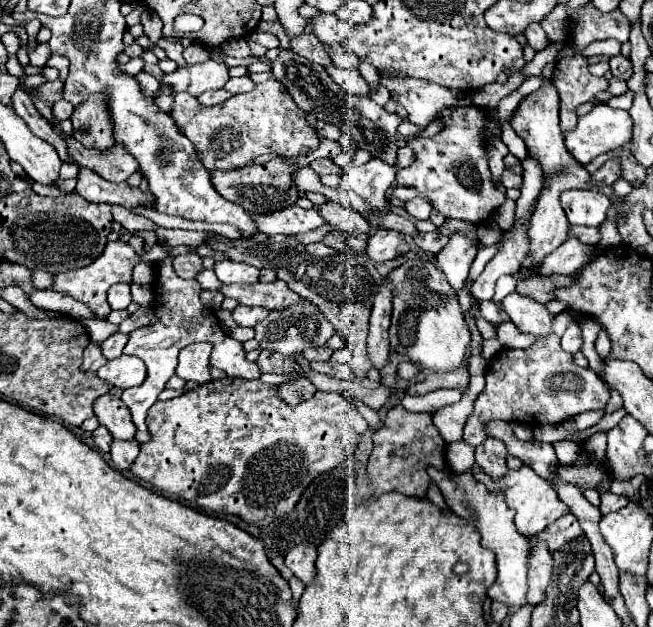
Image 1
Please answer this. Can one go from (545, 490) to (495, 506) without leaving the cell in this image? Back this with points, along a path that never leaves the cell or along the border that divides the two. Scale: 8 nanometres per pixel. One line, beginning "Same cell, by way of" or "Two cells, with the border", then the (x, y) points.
Two cells, with the border (473, 469), (477, 481), (486, 485), (488, 490), (501, 492), (504, 495), (505, 503), (512, 510), (515, 510), (514, 522), (517, 531), (527, 538)

